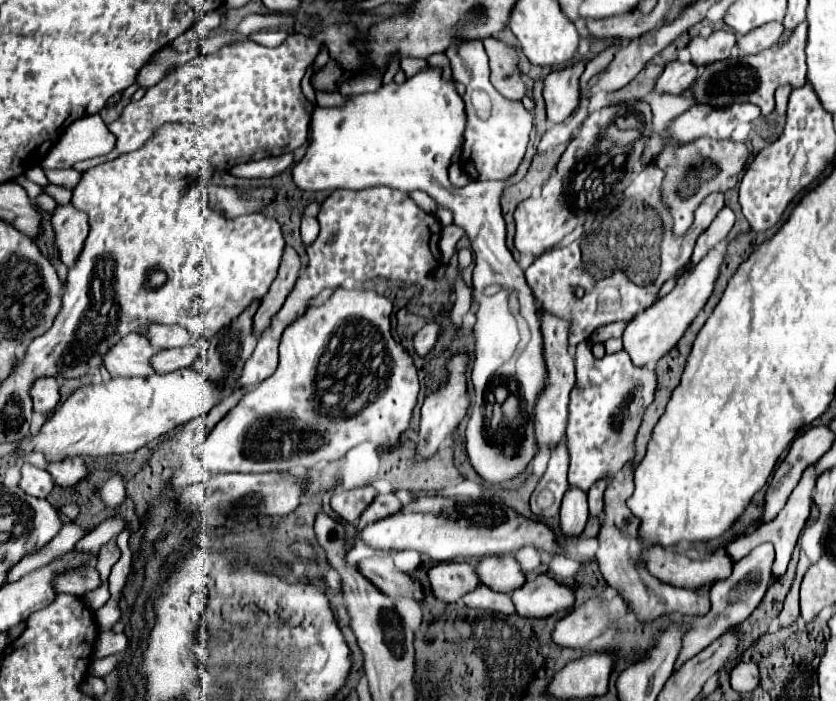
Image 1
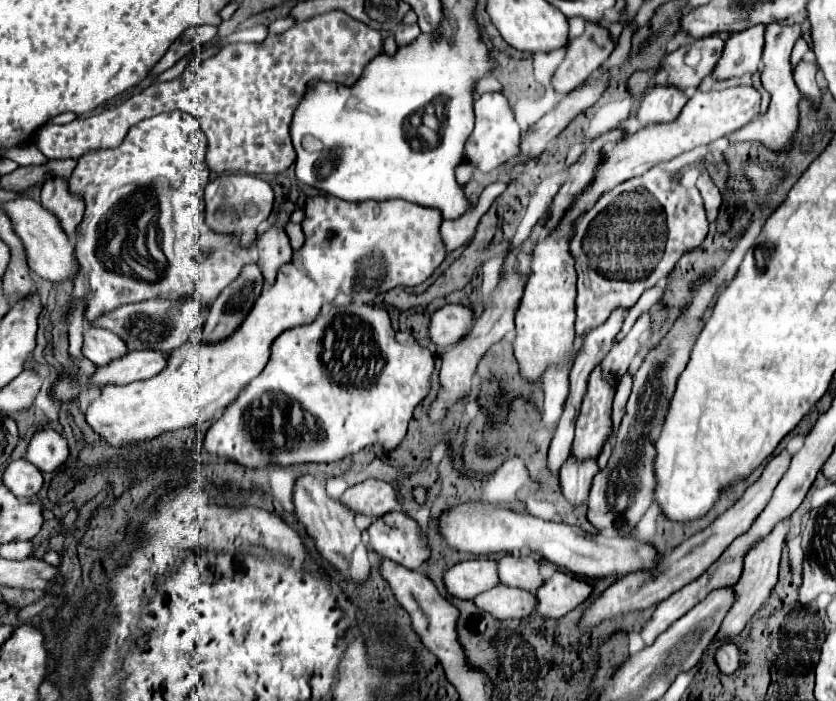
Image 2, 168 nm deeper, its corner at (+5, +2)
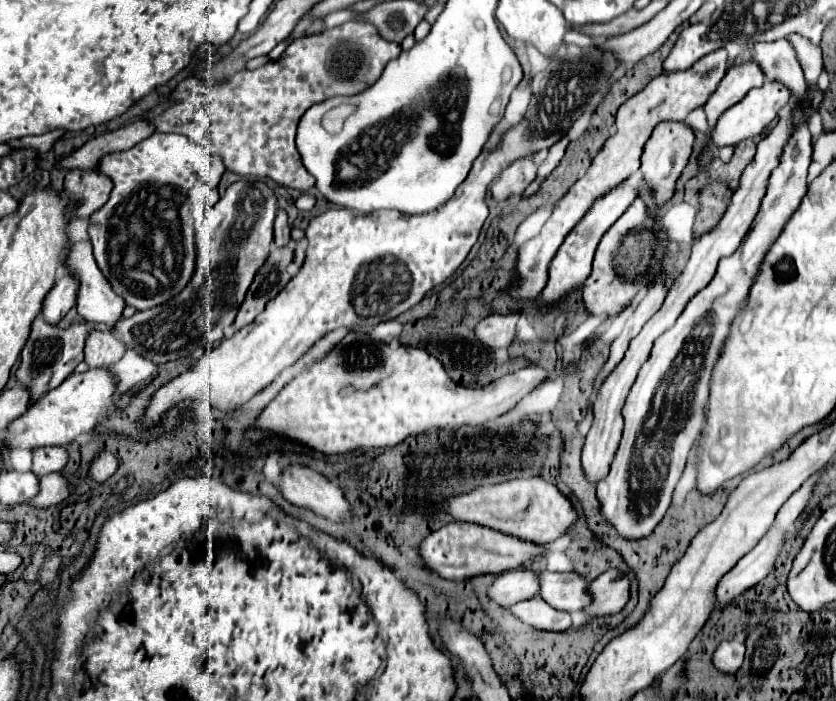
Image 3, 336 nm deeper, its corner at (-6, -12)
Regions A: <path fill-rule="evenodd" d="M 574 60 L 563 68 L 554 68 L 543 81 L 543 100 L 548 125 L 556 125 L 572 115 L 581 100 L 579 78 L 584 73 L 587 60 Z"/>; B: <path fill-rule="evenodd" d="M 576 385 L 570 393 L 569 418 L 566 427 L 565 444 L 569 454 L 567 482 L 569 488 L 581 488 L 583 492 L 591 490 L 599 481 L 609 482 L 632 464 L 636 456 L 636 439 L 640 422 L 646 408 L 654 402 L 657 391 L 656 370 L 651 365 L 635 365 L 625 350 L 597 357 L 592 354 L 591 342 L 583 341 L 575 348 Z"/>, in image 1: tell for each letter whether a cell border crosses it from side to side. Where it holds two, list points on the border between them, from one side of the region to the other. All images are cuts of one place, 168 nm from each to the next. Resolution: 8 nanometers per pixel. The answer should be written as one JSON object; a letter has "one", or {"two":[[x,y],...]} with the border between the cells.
{"A":"one","B":"one"}

